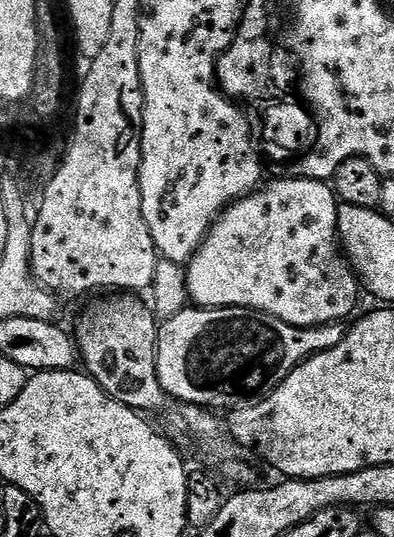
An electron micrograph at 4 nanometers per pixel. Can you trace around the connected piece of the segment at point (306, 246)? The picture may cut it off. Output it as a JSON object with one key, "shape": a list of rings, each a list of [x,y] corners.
{"shape":[[[285,175],[281,181],[270,181],[257,189],[255,193],[248,194],[247,197],[243,197],[240,201],[233,201],[217,217],[216,224],[209,229],[207,237],[205,237],[204,242],[200,245],[200,250],[193,255],[191,261],[187,262],[186,276],[188,278],[189,298],[197,306],[206,309],[258,309],[274,315],[278,319],[282,319],[282,323],[290,323],[294,327],[302,327],[303,329],[343,322],[345,320],[343,317],[348,317],[355,311],[356,304],[360,301],[360,289],[362,293],[362,285],[342,252],[340,239],[336,232],[338,198],[331,184],[291,175]]]}

